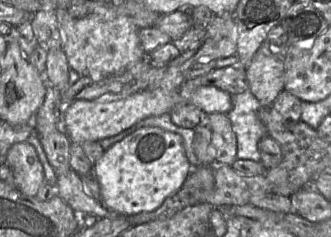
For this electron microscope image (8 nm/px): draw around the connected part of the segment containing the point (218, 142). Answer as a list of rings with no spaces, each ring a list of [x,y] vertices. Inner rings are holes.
[[[203,112],[199,125],[208,127],[212,132],[211,144],[216,161],[231,166],[237,159],[237,141],[227,114]]]

